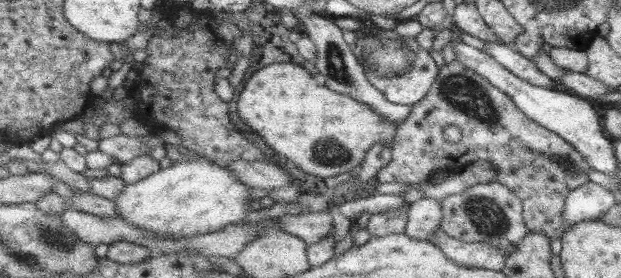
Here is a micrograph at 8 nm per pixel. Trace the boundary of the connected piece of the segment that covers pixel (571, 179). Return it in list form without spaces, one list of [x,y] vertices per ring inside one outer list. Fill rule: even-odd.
[[[456,59],[439,70],[427,98],[414,104],[410,116],[397,126],[388,162],[378,171],[377,180],[380,183],[396,181],[417,184],[429,179],[436,171],[456,172],[477,160],[488,161],[495,170],[495,180],[511,188],[520,198],[523,219],[529,230],[544,233],[549,239],[560,239],[564,234],[567,226],[563,223],[562,213],[567,194],[588,184],[588,172],[593,169],[567,140],[527,118],[508,95]],[[450,125],[457,126],[462,134],[456,143],[443,140],[443,128]]]

